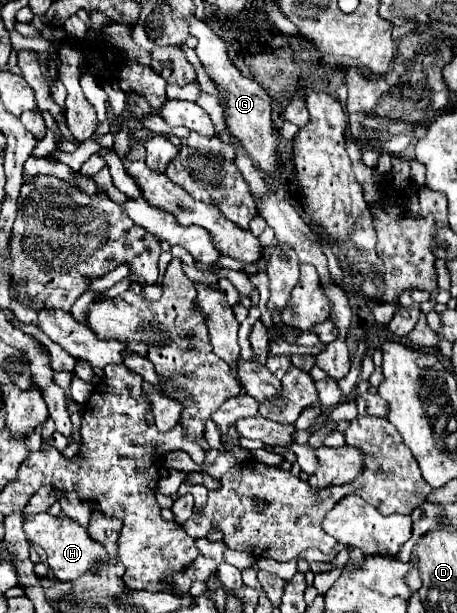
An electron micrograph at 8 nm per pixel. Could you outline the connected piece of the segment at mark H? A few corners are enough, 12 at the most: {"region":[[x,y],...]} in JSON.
{"region":[[25,516],[29,542],[61,582],[87,574],[105,548],[71,518]]}

